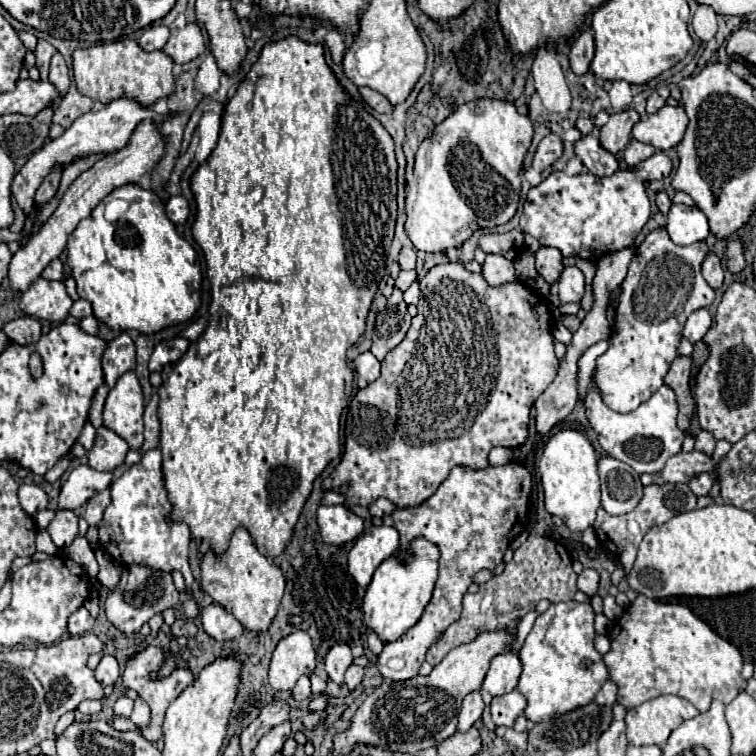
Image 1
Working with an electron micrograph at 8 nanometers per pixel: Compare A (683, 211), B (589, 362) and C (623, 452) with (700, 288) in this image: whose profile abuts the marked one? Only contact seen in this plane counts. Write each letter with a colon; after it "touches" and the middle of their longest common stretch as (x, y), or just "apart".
A: touches (678, 243)
B: touches (601, 355)
C: touches (630, 411)

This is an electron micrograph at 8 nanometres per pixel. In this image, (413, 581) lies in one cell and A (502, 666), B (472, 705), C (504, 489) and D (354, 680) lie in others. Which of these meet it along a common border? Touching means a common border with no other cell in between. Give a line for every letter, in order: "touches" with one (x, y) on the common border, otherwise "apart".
A: apart
B: apart
C: touches (434, 585)
D: apart

